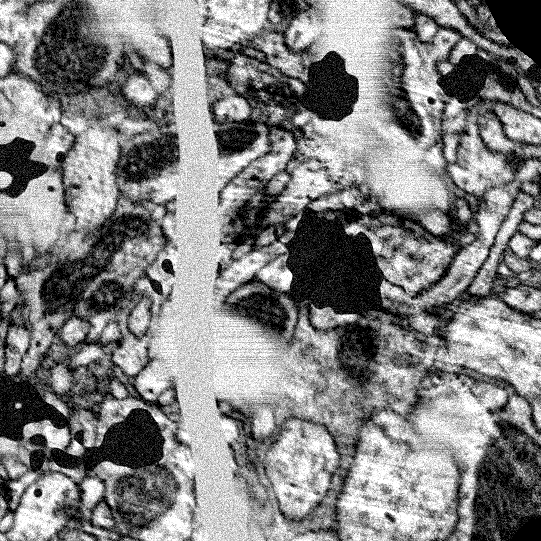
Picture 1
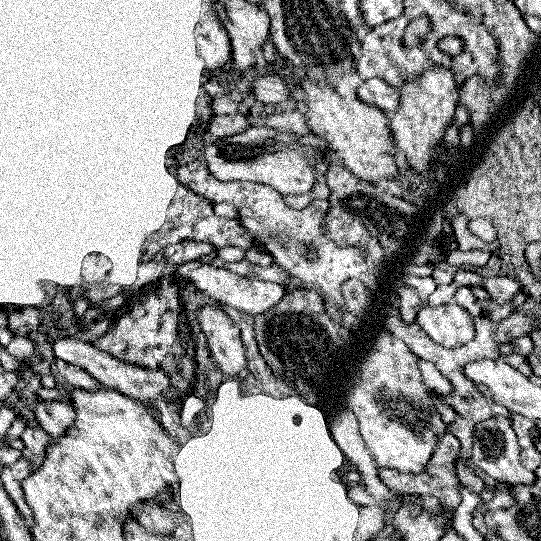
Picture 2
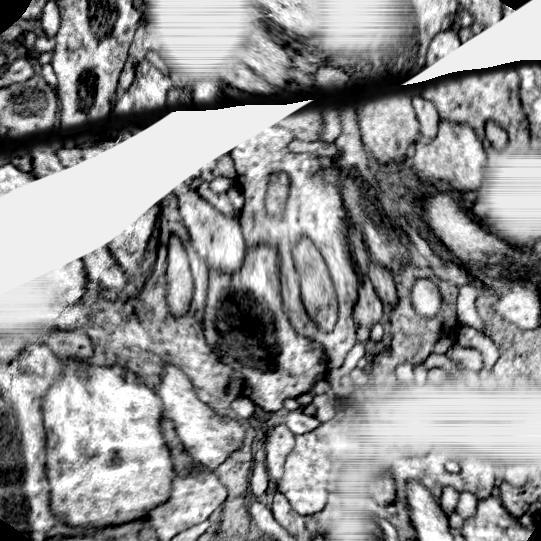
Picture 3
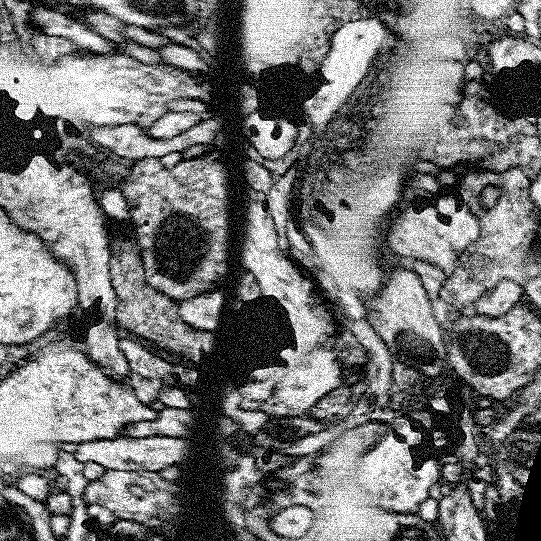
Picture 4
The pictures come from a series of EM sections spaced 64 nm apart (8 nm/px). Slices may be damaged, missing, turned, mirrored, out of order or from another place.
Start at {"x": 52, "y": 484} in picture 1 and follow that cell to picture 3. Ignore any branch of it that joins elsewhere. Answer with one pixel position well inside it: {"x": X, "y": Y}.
{"x": 428, "y": 518}

